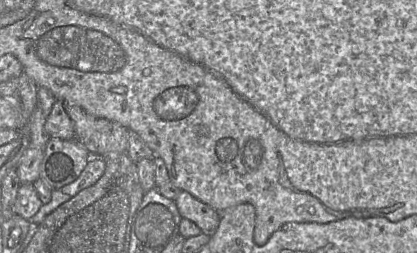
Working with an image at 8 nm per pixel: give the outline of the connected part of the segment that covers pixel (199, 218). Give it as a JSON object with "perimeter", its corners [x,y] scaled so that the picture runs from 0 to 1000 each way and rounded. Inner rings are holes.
{"perimeter":[[[434,751],[417,798],[434,858],[470,885],[484,921],[506,933],[520,909],[528,846],[496,806],[441,751]]]}

